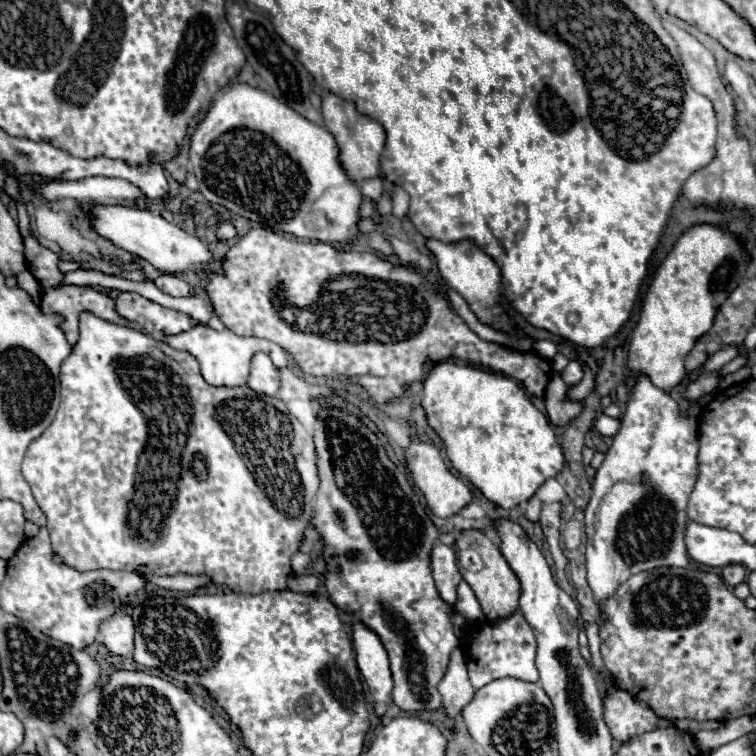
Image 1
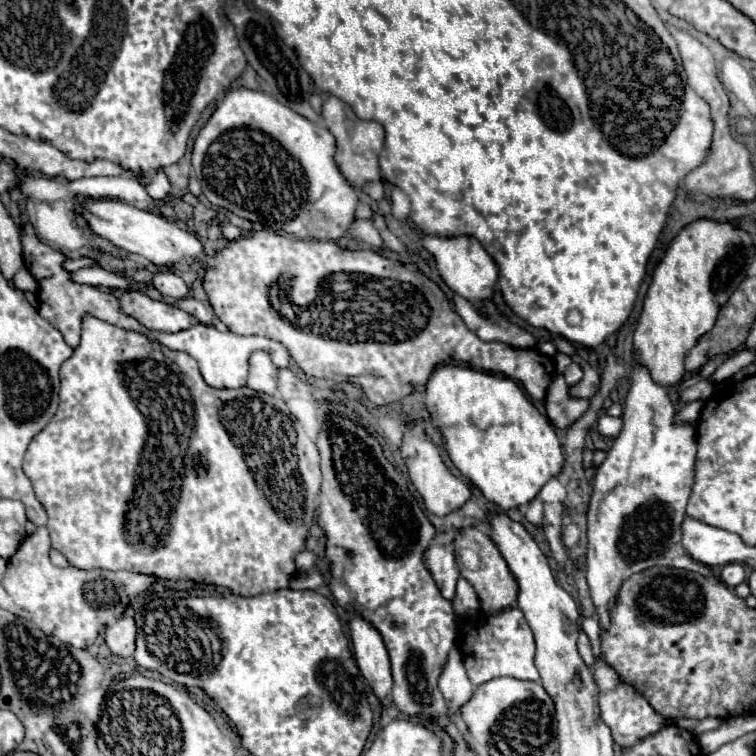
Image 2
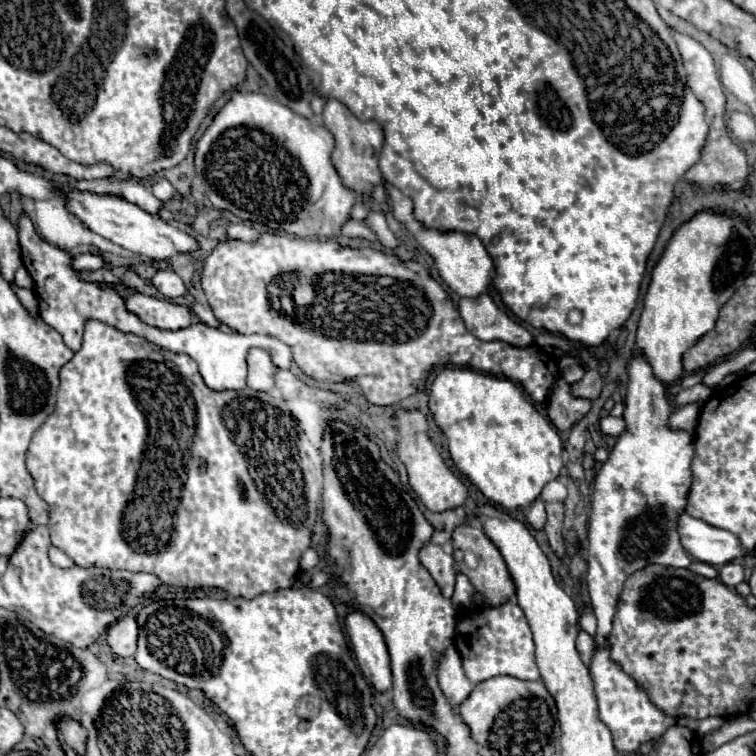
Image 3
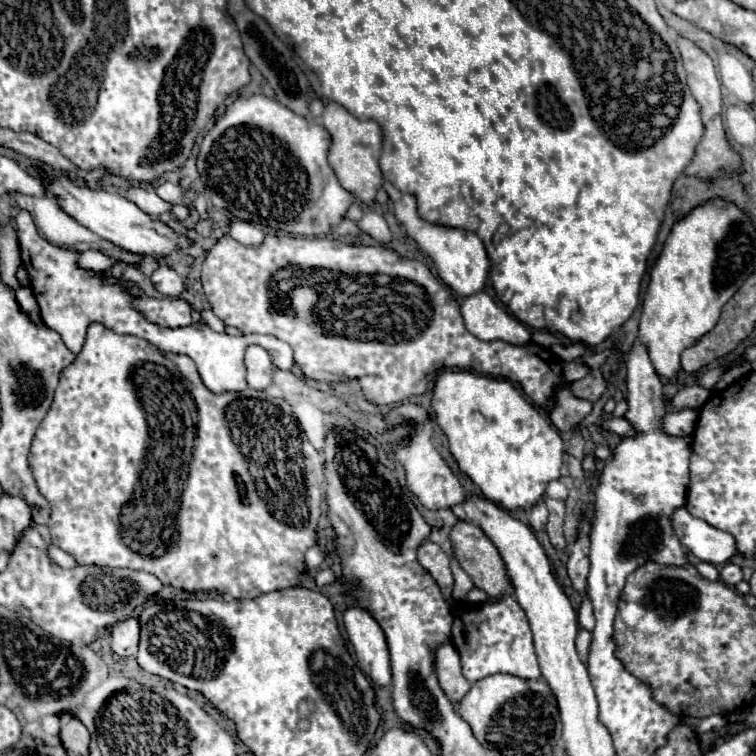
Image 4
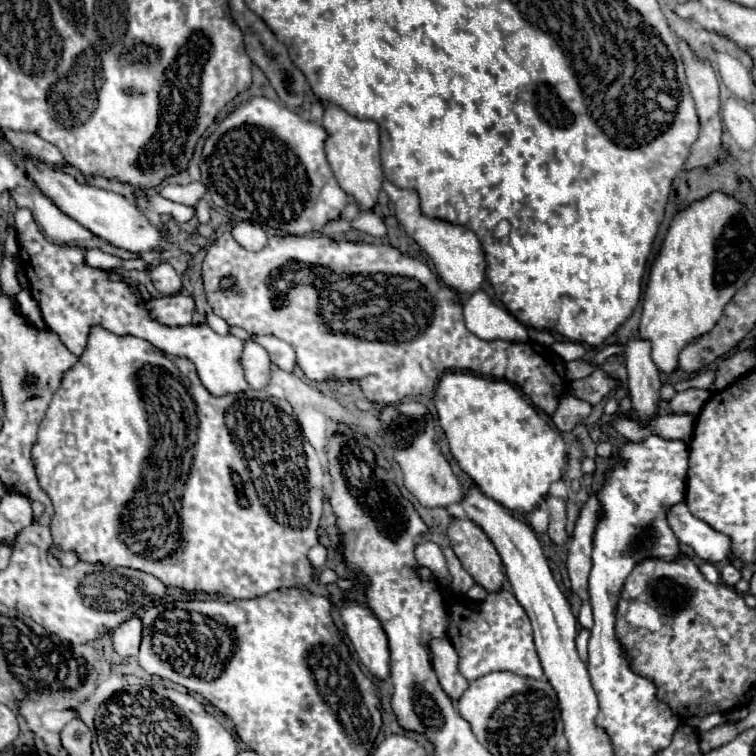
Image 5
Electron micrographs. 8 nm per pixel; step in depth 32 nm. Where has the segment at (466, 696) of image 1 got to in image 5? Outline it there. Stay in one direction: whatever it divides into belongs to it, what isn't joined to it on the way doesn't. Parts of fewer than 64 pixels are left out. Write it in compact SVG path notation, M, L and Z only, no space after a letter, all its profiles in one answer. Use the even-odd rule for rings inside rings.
M432 638L430 650L434 662L432 666L436 670L440 686L452 700L458 700L468 688L468 680L464 680L464 676L458 672L458 656L452 648L452 642L448 638Z

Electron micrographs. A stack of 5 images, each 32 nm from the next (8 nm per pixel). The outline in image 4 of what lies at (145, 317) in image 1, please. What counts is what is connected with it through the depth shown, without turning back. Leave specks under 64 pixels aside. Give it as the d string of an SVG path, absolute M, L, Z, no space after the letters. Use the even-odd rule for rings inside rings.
M134 298L136 308L148 316L154 324L166 328L188 326L192 320L192 304L182 298Z

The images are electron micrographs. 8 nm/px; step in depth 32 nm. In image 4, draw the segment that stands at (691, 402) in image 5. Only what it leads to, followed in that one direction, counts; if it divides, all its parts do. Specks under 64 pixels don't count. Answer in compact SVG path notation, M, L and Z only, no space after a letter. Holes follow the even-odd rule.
M688 386L688 388L680 390L670 400L670 404L674 406L674 410L686 410L686 408L690 408L690 410L698 412L708 402L708 398L710 398L710 390L700 388L700 386Z

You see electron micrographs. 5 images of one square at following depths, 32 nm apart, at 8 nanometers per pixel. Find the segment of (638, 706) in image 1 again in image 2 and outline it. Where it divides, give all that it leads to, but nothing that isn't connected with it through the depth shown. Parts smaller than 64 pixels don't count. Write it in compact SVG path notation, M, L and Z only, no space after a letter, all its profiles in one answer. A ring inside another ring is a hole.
M600 654L594 662L594 680L598 686L598 698L600 698L600 716L606 722L606 726L612 730L612 738L620 750L628 750L636 746L646 736L658 734L662 728L670 726L674 720L664 718L660 712L656 712L648 700L632 686L628 684Z

